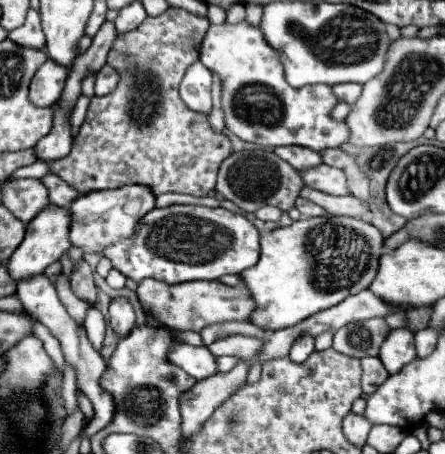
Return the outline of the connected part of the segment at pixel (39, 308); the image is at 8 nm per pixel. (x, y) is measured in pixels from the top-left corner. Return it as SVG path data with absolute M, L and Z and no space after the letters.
M38 275L38 277L32 277L32 279L26 279L26 281L20 281L18 283L18 291L16 291L18 299L22 301L24 309L28 313L32 313L36 319L40 319L42 325L46 325L50 329L50 333L54 337L58 337L60 345L62 345L62 353L64 353L64 359L66 363L76 371L76 385L78 389L92 401L94 405L94 417L92 421L88 423L88 427L84 429L84 435L92 437L96 435L96 431L104 429L108 423L112 423L112 415L116 413L116 403L112 399L112 395L108 395L108 391L104 391L100 387L100 377L106 369L106 361L94 351L92 343L88 341L86 337L86 331L82 325L78 325L66 311L66 307L62 305L56 289L54 289L54 283L46 277L46 275Z

